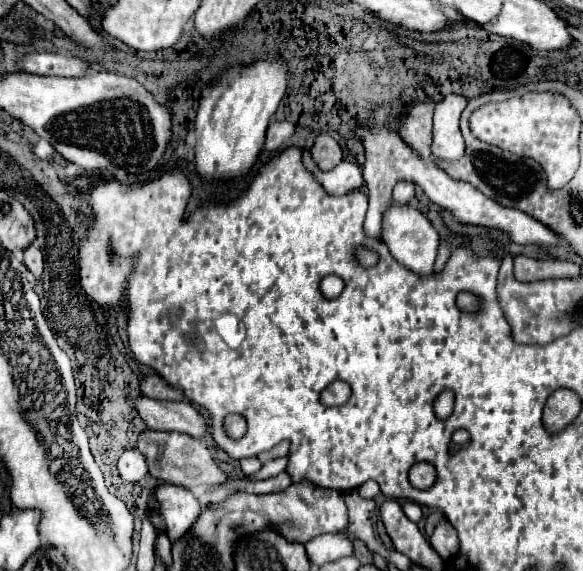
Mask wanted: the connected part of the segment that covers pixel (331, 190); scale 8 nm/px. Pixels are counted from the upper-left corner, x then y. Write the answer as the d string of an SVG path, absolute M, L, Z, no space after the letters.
M312 132L312 134L306 138L306 146L304 146L304 148L306 148L303 151L304 166L314 174L316 180L322 184L328 194L341 196L351 190L360 188L360 186L364 186L361 168L356 163L342 161L331 171L321 171L312 160L308 150L308 148L314 144L314 140L316 140L316 134Z

